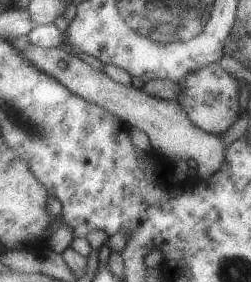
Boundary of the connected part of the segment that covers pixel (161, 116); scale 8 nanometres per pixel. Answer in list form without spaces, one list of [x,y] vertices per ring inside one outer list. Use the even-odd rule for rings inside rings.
[[[32,43],[22,53],[44,73],[50,73],[58,81],[62,81],[66,87],[70,87],[74,93],[86,97],[88,101],[102,105],[102,109],[108,110],[116,115],[121,121],[124,121],[131,128],[142,130],[151,142],[151,147],[158,149],[170,159],[184,159],[187,161],[193,159],[197,164],[198,176],[204,179],[210,179],[224,163],[226,157],[226,143],[218,135],[205,133],[196,125],[193,125],[184,112],[184,109],[177,101],[160,100],[158,97],[149,95],[142,89],[136,89],[133,85],[125,86],[116,83],[102,70],[92,67],[88,61],[82,57],[74,55],[66,49],[49,49],[46,46],[40,46]]]

